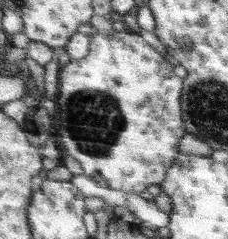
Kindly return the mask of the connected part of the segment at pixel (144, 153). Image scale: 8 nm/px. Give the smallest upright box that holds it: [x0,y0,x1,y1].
[56,28,188,195]

